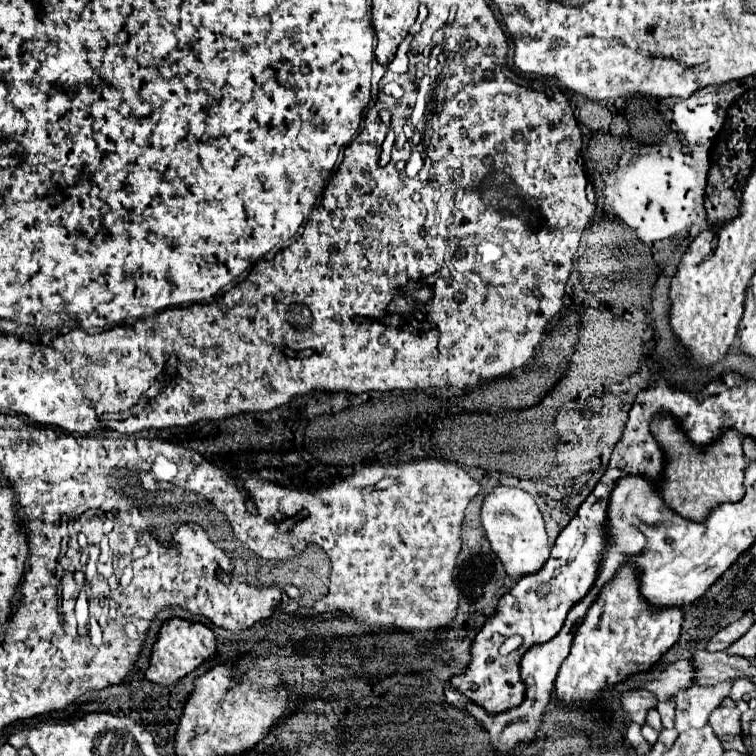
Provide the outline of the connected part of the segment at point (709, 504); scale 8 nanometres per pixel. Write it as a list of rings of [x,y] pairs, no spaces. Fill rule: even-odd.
[[[661,416],[653,422],[653,434],[657,440],[661,440],[665,452],[669,452],[669,464],[665,464],[667,476],[661,482],[661,496],[673,512],[687,520],[703,522],[713,508],[725,502],[739,502],[745,496],[745,454],[737,432],[725,432],[725,436],[721,436],[721,440],[709,448],[693,448],[693,444],[681,436],[677,424],[673,424],[673,420],[667,416]]]

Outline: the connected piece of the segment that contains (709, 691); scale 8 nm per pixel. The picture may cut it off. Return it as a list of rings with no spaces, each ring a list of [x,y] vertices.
[[[715,684],[715,686],[693,686],[689,688],[689,692],[677,694],[675,730],[687,732],[689,728],[703,728],[707,724],[709,714],[729,696],[729,690],[731,684]]]

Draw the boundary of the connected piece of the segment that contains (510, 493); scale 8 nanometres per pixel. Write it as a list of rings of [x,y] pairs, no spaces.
[[[509,486],[493,488],[493,492],[485,496],[483,510],[481,510],[481,522],[483,522],[485,534],[487,534],[487,540],[493,552],[501,558],[505,572],[511,578],[519,580],[523,576],[537,572],[549,558],[551,548],[549,548],[543,516],[535,500],[521,488],[509,488]]]

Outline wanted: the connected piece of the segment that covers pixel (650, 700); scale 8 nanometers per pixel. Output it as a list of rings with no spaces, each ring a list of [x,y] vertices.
[[[649,690],[625,692],[623,698],[621,698],[621,704],[623,704],[623,710],[629,714],[629,718],[633,722],[637,722],[639,726],[643,726],[645,718],[647,718],[647,712],[657,706],[657,698]]]

